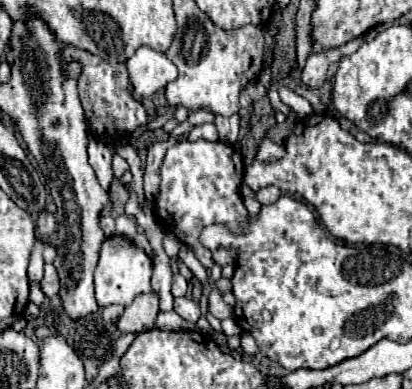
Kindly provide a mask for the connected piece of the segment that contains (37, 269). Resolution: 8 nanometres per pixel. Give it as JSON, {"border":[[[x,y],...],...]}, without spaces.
{"border":[[[41,239],[35,241],[33,253],[31,253],[31,263],[29,263],[29,283],[39,283],[43,277],[43,247],[45,243]]]}

